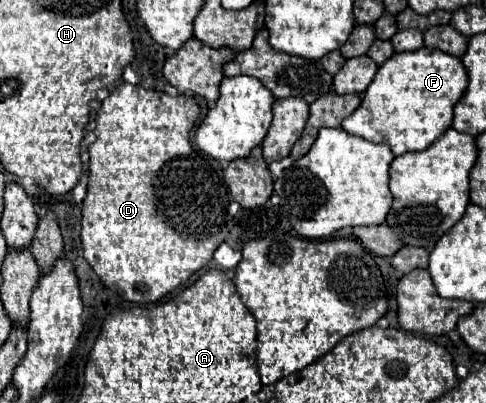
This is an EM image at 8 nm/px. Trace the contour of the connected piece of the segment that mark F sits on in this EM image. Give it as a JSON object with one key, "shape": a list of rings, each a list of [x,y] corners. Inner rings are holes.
{"shape":[[[419,48],[413,52],[393,54],[379,66],[373,84],[361,94],[359,108],[343,120],[343,130],[369,142],[389,144],[391,152],[405,154],[423,150],[437,140],[453,122],[453,106],[467,88],[461,58],[453,58],[441,50]]]}

